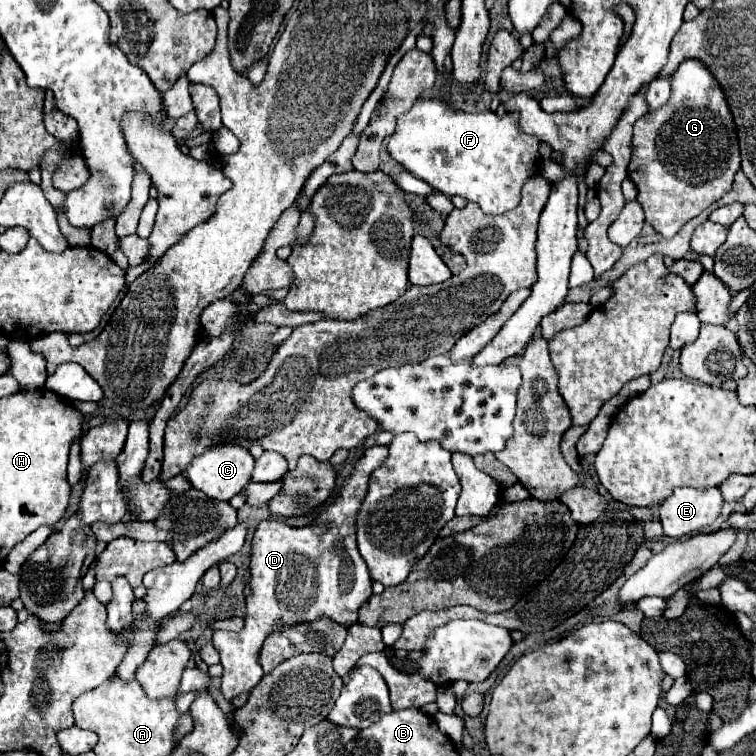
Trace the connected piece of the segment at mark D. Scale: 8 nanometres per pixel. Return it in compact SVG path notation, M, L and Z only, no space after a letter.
M375 445L365 451L353 475L341 489L333 505L321 511L319 519L309 527L289 527L279 521L261 521L253 535L251 549L251 595L247 597L245 627L239 633L215 631L213 645L221 655L223 685L221 691L227 701L239 693L251 691L263 677L257 663L259 649L265 637L277 629L277 623L295 625L301 621L315 621L315 617L331 617L349 627L357 623L359 607L371 597L371 579L365 563L357 563L355 519L367 495L371 471L387 457L387 447Z

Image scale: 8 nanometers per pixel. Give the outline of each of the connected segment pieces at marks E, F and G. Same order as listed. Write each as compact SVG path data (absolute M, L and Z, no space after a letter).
M681 487L659 507L663 533L673 539L697 533L701 527L711 525L723 507L723 497L717 487L695 489Z
M419 97L405 115L397 117L397 127L387 143L389 155L399 165L403 165L411 175L423 179L425 183L429 183L437 191L443 191L449 197L461 195L467 201L479 203L479 207L489 215L501 215L517 205L517 201L521 199L523 183L533 171L539 169L537 147L539 147L537 137L519 131L517 115L507 113L505 117L497 117L491 111L465 113L461 109L455 109L451 103L443 99L427 97Z
M683 61L671 77L669 101L633 125L629 179L639 191L637 201L645 211L645 221L671 239L689 219L731 189L739 167L737 133L721 87L701 61Z

